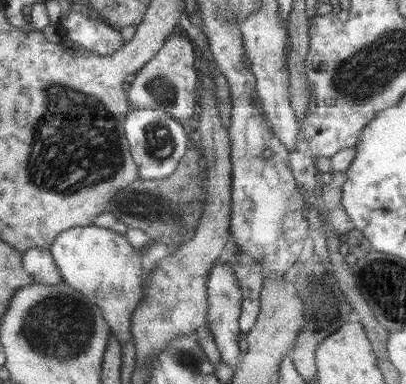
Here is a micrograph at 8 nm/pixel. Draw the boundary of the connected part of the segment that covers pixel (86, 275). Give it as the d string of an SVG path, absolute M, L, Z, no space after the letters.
M78 226L61 233L59 241L53 245L53 253L59 261L59 269L63 269L63 279L105 310L114 335L123 345L124 364L137 367L138 349L132 322L135 311L145 298L146 268L143 267L142 255L126 235L98 226Z

